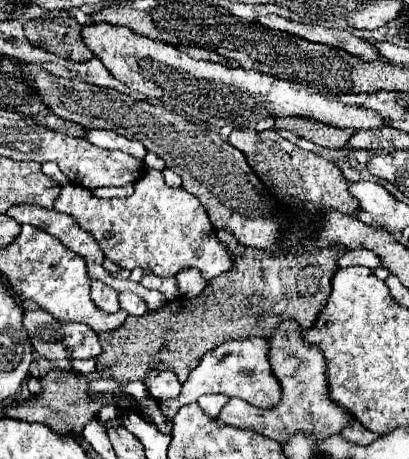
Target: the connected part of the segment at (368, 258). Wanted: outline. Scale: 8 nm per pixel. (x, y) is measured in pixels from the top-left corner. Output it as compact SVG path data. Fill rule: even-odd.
M357 248L357 250L345 252L345 254L337 260L337 266L339 266L339 268L353 266L353 264L361 264L361 266L367 266L367 268L373 270L373 268L381 266L381 260L377 258L375 252L369 252L369 250L363 250L363 248Z

